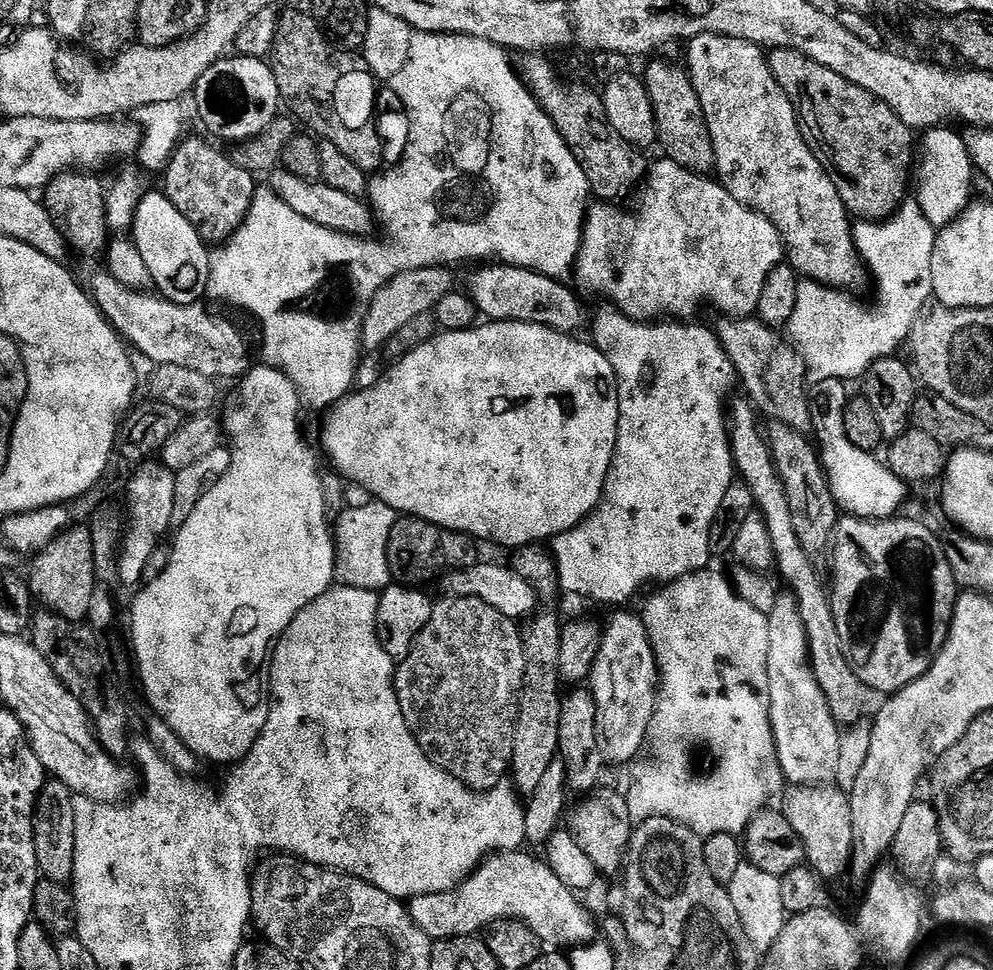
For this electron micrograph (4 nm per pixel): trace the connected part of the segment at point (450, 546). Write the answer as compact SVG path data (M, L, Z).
M404 516L390 531L386 558L389 559L389 570L395 583L428 586L424 584L430 583L435 576L443 577L445 574L474 566L478 562L476 547L477 541L467 532L455 532L417 516Z

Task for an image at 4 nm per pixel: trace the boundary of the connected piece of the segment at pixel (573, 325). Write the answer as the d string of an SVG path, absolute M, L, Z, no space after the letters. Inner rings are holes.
M499 262L480 266L468 276L466 291L476 304L476 311L489 321L513 320L527 324L541 324L556 332L579 333L584 324L584 304L567 288L567 283Z

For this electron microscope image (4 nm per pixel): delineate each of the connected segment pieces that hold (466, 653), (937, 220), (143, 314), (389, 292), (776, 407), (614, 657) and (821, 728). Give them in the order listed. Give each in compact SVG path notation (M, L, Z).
M445 596L445 600L433 603L430 620L422 626L409 653L395 669L396 697L406 726L424 753L473 792L488 792L501 787L500 779L510 772L509 760L514 754L514 730L526 674L525 633L517 621L498 614L494 606L486 606L478 598Z
M948 126L927 129L923 133L921 144L919 141L913 161L914 198L919 202L923 216L935 228L944 227L959 219L972 200L972 156L965 137L950 129Z
M107 270L90 273L88 284L86 280L86 291L103 316L112 324L113 330L133 349L136 347L146 359L153 360L153 365L186 366L186 370L206 374L206 378L217 382L223 380L236 382L248 373L250 361L248 361L247 338L240 333L238 325L231 324L224 316L215 316L214 313L207 312L202 306L203 303L175 304L174 301L165 300L163 296L153 294L151 291L127 288Z
M445 267L411 268L408 272L399 272L393 280L388 280L374 294L372 300L367 301L368 313L364 316L364 325L358 328L358 335L365 353L379 353L398 329L405 322L410 322L417 314L426 314L435 309L437 302L446 298L446 294L453 291L452 278Z
M759 318L720 319L724 320L714 324L716 337L736 367L739 383L740 380L744 383L748 391L747 399L757 413L768 420L782 422L798 432L807 433L813 427L812 411L808 405L810 385L808 370L800 353L777 329L769 328Z
M628 610L617 611L620 613L613 618L612 625L608 629L606 627L603 629L590 675L592 701L596 703L598 750L602 750L605 761L609 765L624 764L639 754L640 747L645 747L652 715L658 711L658 669L648 631L639 615L631 616L630 613L624 611Z
M791 595L777 599L772 612L767 613L770 626L770 654L766 654L766 674L768 675L768 702L770 704L770 722L776 743L776 757L785 781L792 786L802 784L827 784L835 781L838 770L839 744L842 730L832 718L828 706L829 699L812 671L809 657L808 631L802 621L798 605Z

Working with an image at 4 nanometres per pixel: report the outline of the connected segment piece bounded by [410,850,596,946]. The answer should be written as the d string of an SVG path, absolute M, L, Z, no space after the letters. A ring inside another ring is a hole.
M517 850L489 855L448 892L413 896L410 901L413 923L433 941L447 940L450 936L476 936L496 920L523 920L545 945L576 946L591 941L596 932L593 919L573 889L560 881L547 862L526 853Z

